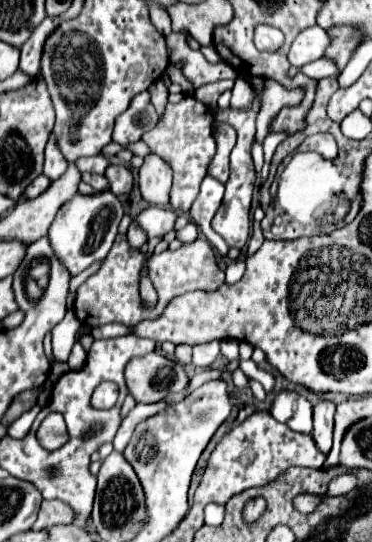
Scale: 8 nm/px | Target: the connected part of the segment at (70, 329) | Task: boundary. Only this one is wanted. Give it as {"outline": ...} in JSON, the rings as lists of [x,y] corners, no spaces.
{"outline":[[[68,296],[66,298],[67,310],[66,317],[52,329],[52,352],[55,360],[66,362],[74,345],[74,335],[76,329],[82,325],[80,321],[76,321],[74,315],[74,303],[72,307],[68,307]]]}

